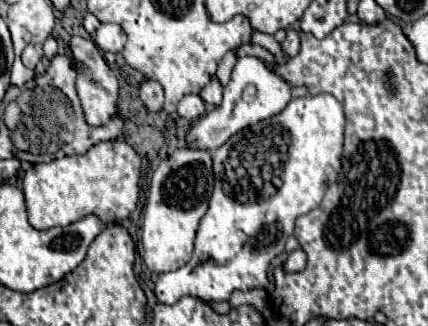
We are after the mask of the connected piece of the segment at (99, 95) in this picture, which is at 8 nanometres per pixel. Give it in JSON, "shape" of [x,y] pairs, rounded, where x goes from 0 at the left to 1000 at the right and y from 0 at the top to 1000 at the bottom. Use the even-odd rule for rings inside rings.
{"shape":[[[171,107],[157,132],[161,169],[171,181],[171,206],[180,218],[180,285],[194,322],[194,347],[208,383],[245,383],[264,347],[273,347],[273,236],[245,193],[227,138],[213,120],[194,120]]]}

